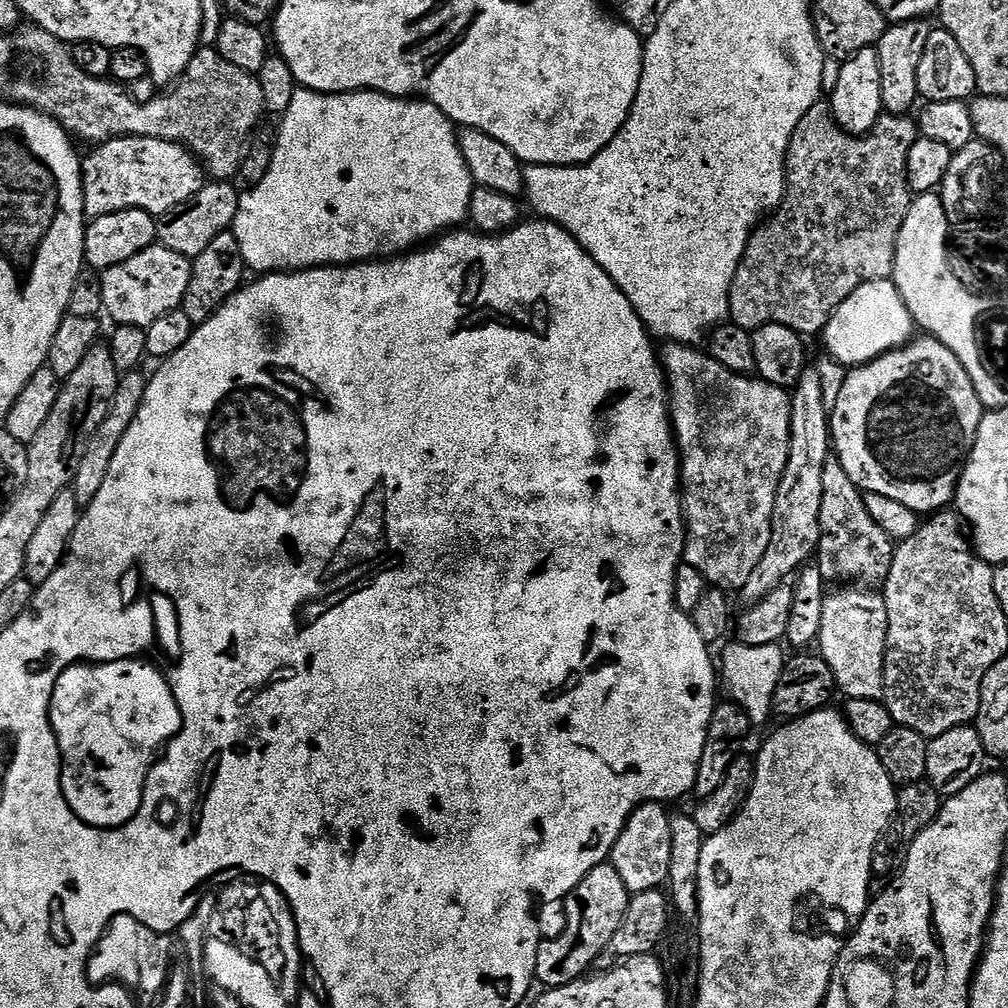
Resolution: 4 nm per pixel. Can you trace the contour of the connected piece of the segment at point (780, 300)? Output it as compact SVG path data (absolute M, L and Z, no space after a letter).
M821 102L815 104L811 110L804 115L802 122L792 135L792 141L788 147L786 157L786 191L784 198L780 202L779 208L775 209L753 231L748 240L748 245L744 251L742 262L732 279L730 294L728 295L728 314L731 323L742 326L749 330L755 330L762 326L777 324L778 326L790 326L790 330L799 332L805 338L811 338L812 335L823 333L824 327L830 322L834 310L858 290L860 284L865 284L871 280L891 280L894 270L894 258L896 257L896 247L898 246L898 234L902 230L902 222L906 222L906 214L910 210L914 194L908 185L906 178L906 158L910 158L910 146L918 138L918 124L911 115L901 114L899 116L889 116L882 114L878 122L871 128L865 136L851 136L848 132L843 132L834 118L831 107L827 103Z

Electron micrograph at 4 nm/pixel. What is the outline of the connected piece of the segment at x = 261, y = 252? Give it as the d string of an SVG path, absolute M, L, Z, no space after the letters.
M297 87L296 93L286 100L288 109L284 112L284 121L280 124L280 133L272 148L272 161L268 173L260 182L247 189L240 197L240 205L232 222L231 231L238 238L242 258L249 269L256 274L272 274L277 270L303 270L325 266L343 266L358 264L377 258L388 258L393 254L404 254L419 240L427 236L435 237L445 230L455 229L468 220L468 207L472 197L474 181L464 161L460 149L457 129L438 106L429 104L423 98L401 98L387 96L384 92L311 92L308 88Z

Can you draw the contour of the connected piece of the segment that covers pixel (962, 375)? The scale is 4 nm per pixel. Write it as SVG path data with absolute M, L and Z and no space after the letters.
M920 334L909 340L904 347L882 354L868 364L853 367L849 372L852 373L841 382L840 389L836 392L836 401L831 401L830 404L830 444L834 454L842 462L842 467L846 469L846 474L850 474L850 478L860 487L861 492L873 492L886 498L894 498L894 502L902 502L902 506L910 506L910 510L915 512L935 514L947 509L955 501L956 486L964 472L964 462L972 452L980 420L986 411L978 398L978 390L974 390L970 374L966 374L966 366L962 366L962 362L958 362L958 358L954 358L954 353L946 350L946 346L942 346L940 340Z

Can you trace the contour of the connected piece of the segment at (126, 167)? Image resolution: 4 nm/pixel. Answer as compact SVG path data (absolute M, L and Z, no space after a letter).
M118 136L97 143L96 148L82 160L82 190L84 191L84 215L88 218L114 214L131 208L141 208L151 216L162 217L179 204L185 204L191 196L198 194L206 183L206 173L198 163L197 157L182 144L169 140L159 140L149 136Z

